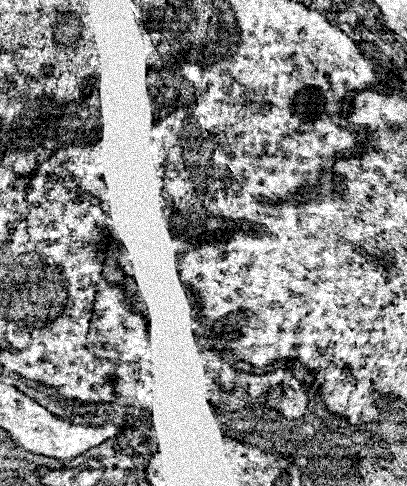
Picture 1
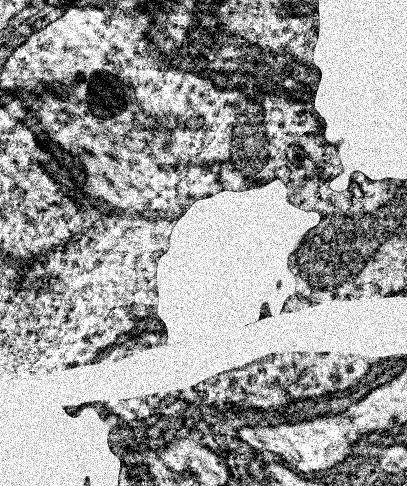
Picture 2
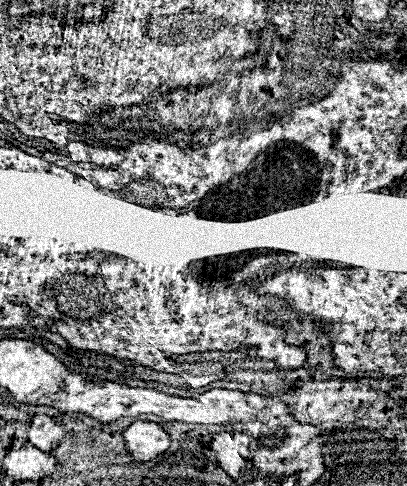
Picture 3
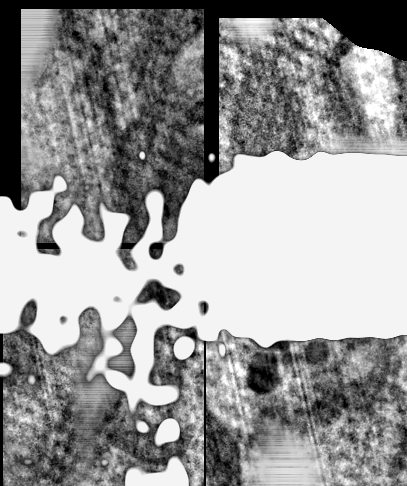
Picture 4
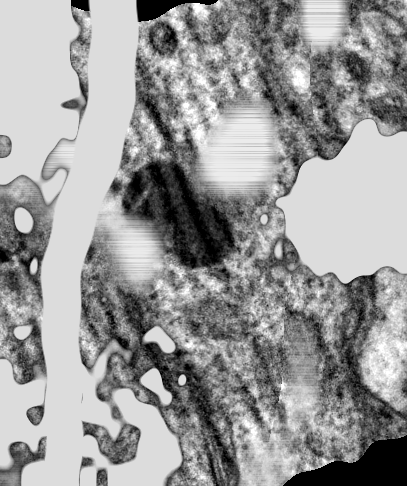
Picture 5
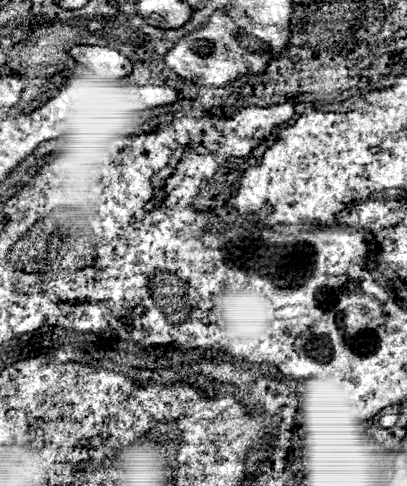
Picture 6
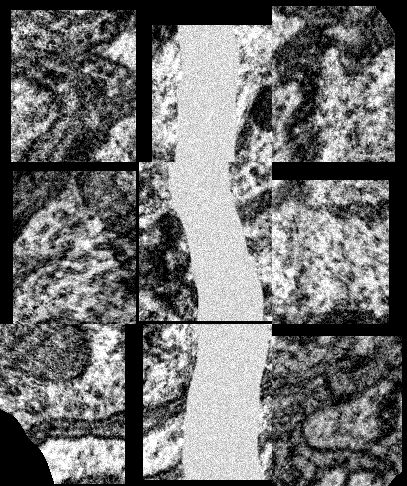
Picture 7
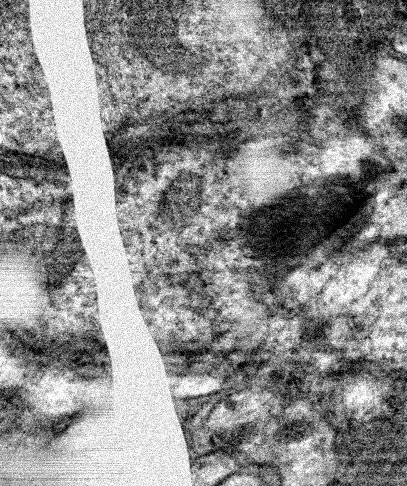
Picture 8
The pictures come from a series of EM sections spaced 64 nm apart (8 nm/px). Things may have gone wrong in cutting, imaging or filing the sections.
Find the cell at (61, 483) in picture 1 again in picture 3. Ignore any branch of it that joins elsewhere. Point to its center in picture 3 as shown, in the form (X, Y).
(147, 441)

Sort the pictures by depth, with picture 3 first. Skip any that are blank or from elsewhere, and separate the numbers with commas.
3, 5, 8, 6, 4, 2, 7, 1

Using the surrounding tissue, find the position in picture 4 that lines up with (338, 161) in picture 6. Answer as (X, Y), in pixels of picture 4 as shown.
(55, 162)

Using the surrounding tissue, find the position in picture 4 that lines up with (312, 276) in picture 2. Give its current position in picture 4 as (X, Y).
(287, 147)

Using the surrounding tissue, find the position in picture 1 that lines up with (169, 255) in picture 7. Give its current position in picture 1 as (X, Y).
(211, 257)

